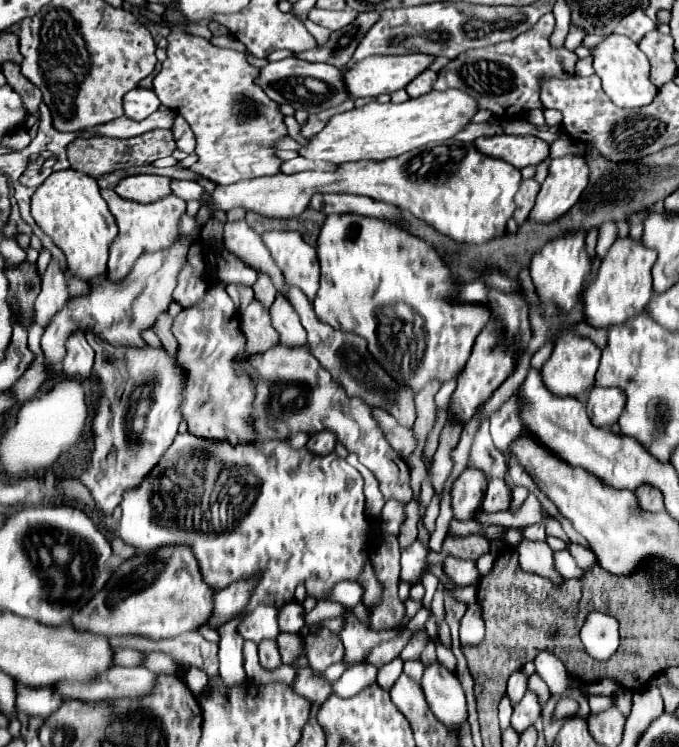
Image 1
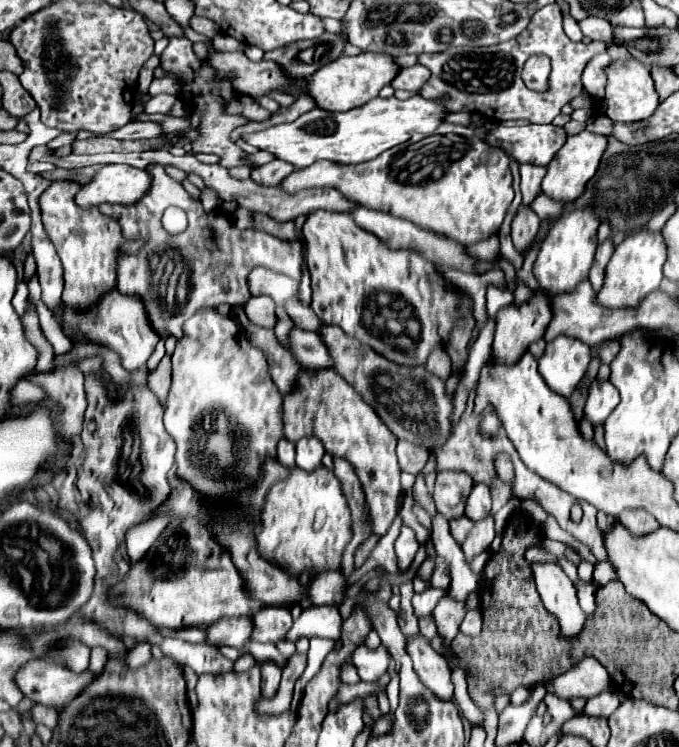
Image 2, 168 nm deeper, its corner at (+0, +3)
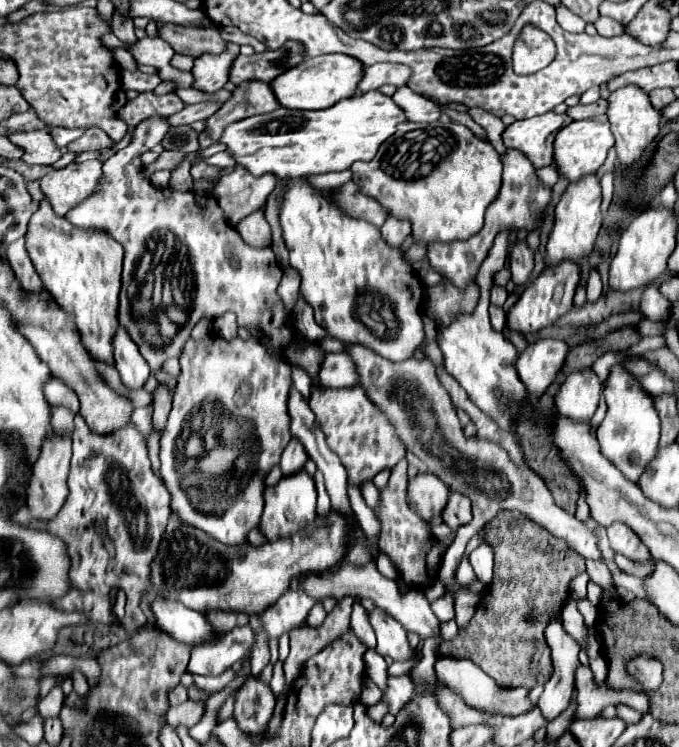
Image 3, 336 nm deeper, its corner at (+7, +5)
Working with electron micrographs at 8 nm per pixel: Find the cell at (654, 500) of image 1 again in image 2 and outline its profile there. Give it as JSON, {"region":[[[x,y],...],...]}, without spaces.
{"region":[[[634,508],[634,510],[624,510],[618,516],[618,522],[622,526],[626,526],[634,536],[642,536],[648,534],[652,530],[656,530],[660,524],[658,520],[654,520],[654,516],[650,516],[650,512],[642,512],[642,508]]]}

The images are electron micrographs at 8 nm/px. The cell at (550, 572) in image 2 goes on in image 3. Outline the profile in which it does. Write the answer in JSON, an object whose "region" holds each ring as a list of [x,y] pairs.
{"region":[[[561,618],[549,622],[545,630],[547,644],[553,652],[555,672],[545,684],[545,690],[537,702],[543,718],[547,722],[555,720],[571,702],[575,688],[575,670],[579,666],[579,644],[563,630]]]}

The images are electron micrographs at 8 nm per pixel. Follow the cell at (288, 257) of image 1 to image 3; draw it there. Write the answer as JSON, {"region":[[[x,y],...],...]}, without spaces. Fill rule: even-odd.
{"region":[[[151,116],[139,122],[131,134],[131,142],[119,150],[115,156],[103,162],[103,178],[95,188],[91,198],[85,198],[71,214],[65,218],[77,228],[95,228],[107,232],[115,242],[125,248],[123,262],[123,286],[119,296],[119,324],[127,330],[131,340],[139,346],[141,356],[147,360],[151,372],[161,370],[169,358],[179,358],[183,342],[191,338],[193,326],[201,318],[219,318],[225,312],[237,316],[237,326],[247,328],[267,350],[277,352],[289,364],[301,366],[313,386],[319,386],[319,366],[323,364],[325,350],[319,344],[309,344],[303,350],[295,350],[295,326],[289,312],[277,294],[281,280],[281,268],[277,266],[275,254],[271,248],[253,248],[245,244],[235,228],[231,228],[223,216],[223,210],[210,194],[203,195],[194,191],[157,190],[149,180],[141,176],[141,152],[157,146],[169,130],[167,116]],[[157,234],[175,234],[175,238],[157,238]]]}

